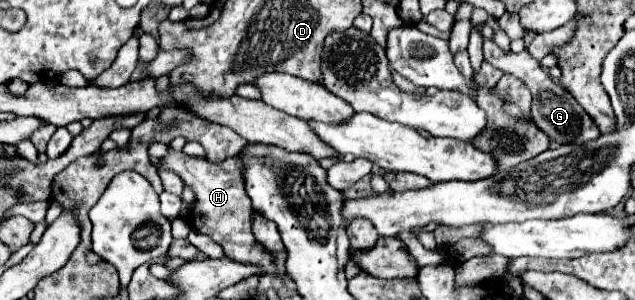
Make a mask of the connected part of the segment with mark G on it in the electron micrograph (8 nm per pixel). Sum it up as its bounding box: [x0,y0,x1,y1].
[483,40,599,144]

